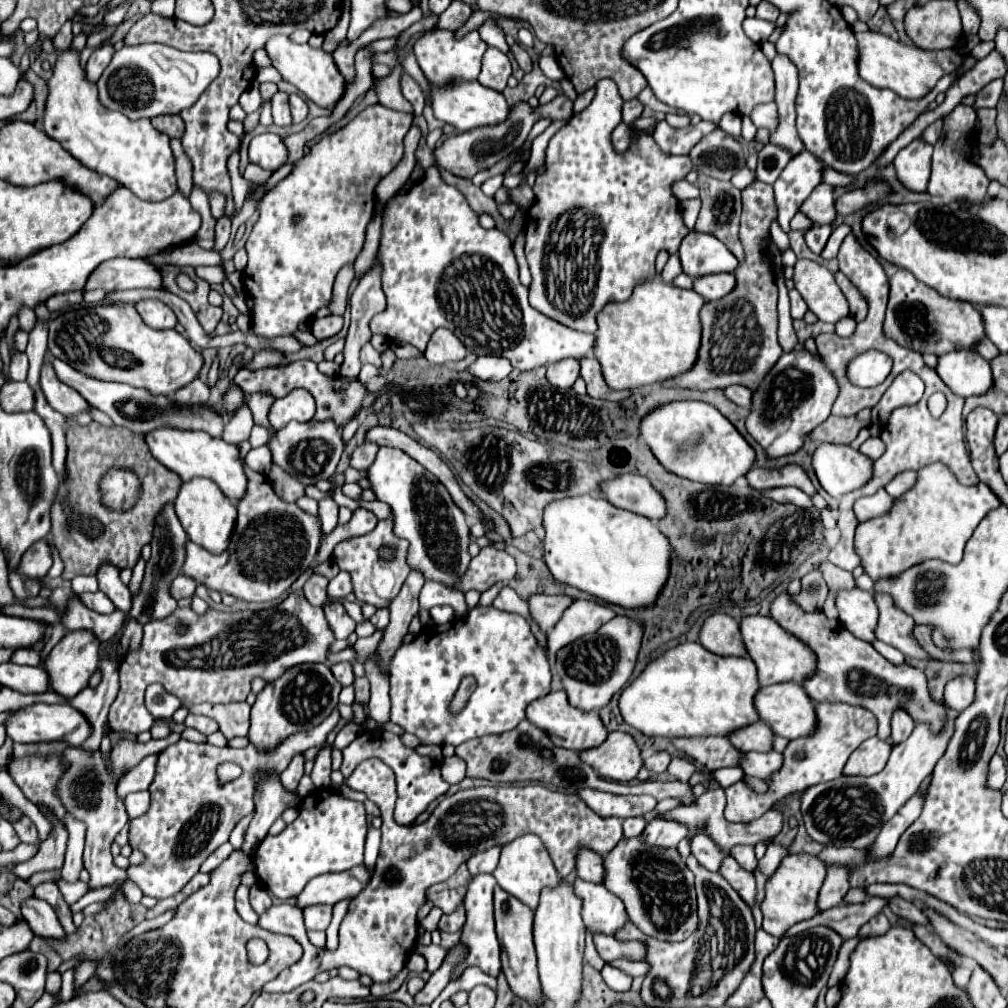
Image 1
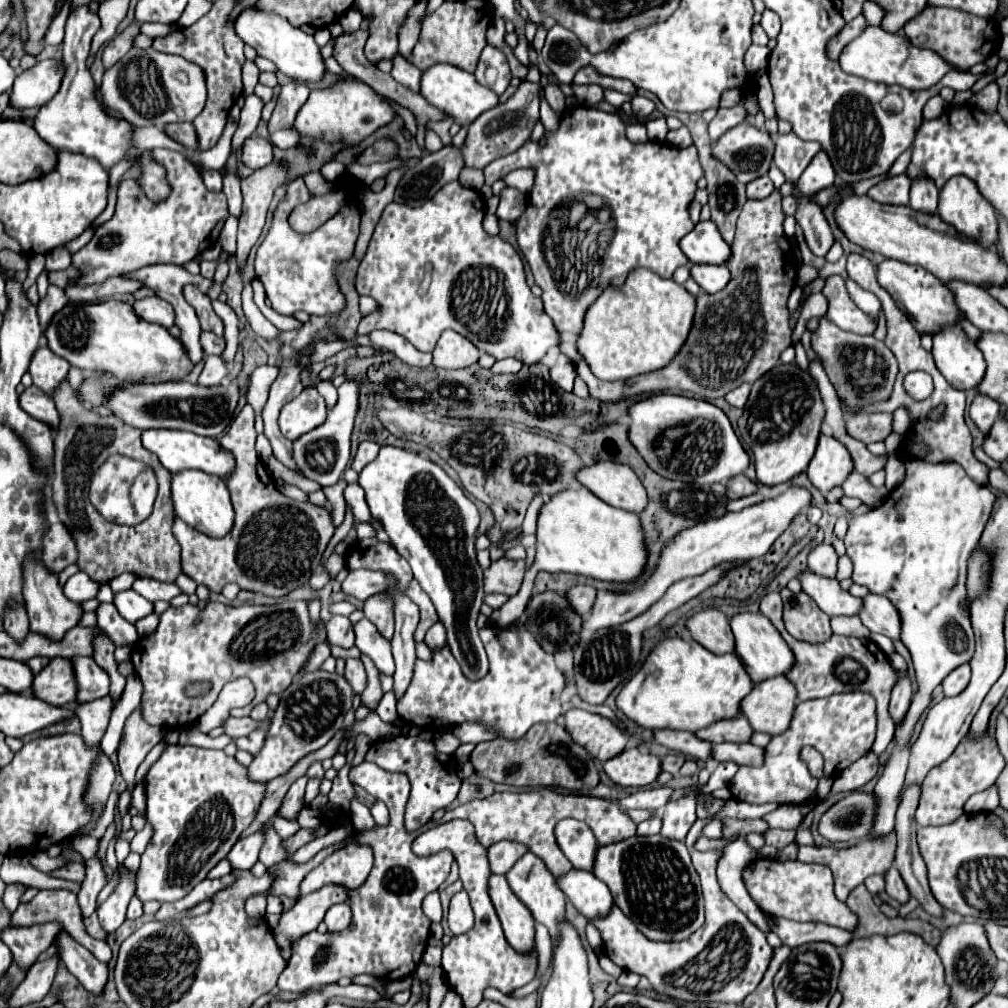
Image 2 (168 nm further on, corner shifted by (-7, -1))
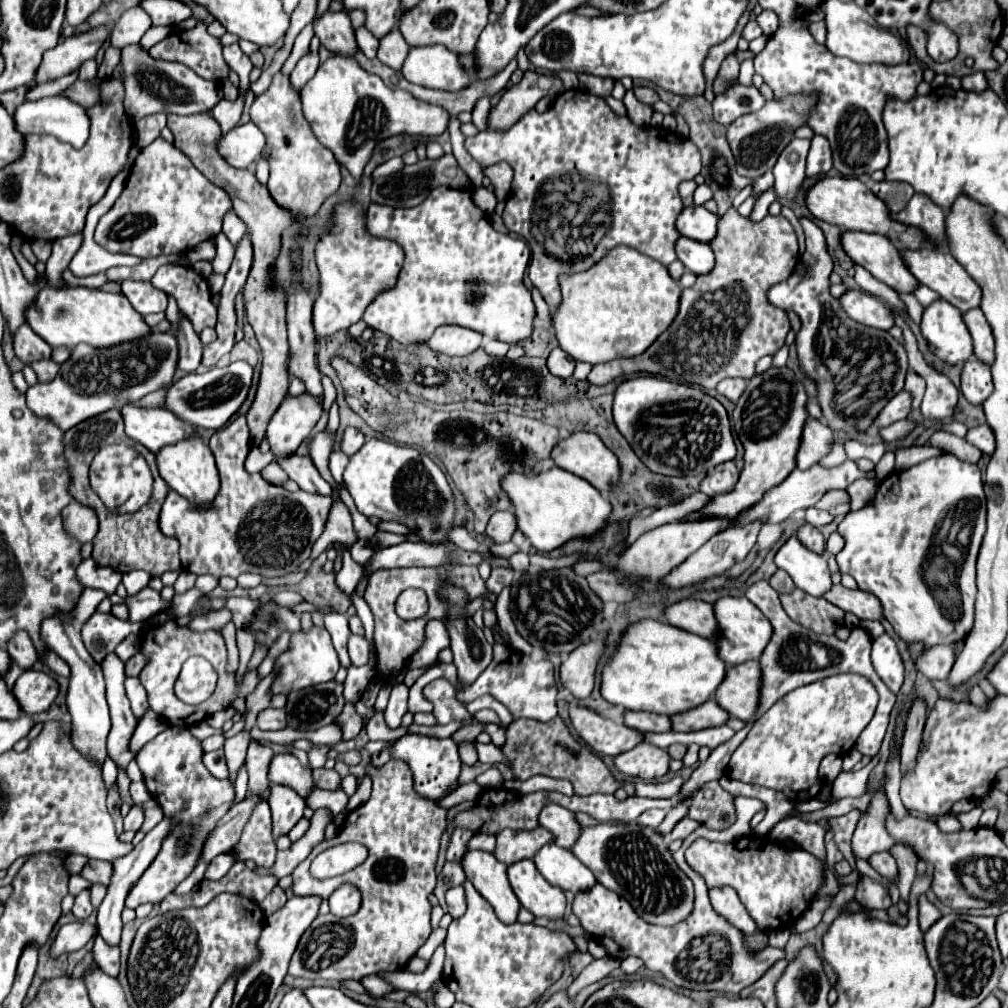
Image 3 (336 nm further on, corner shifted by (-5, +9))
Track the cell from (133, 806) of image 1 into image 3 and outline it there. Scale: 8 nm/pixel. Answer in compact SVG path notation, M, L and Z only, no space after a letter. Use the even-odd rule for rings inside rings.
M133 806L131 812L125 816L125 830L133 830L137 832L143 824L143 810L139 806Z

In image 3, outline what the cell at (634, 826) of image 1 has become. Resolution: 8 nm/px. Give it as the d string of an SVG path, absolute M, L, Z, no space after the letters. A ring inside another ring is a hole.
M647 810L645 814L641 814L641 816L637 818L637 822L639 822L639 824L643 824L643 826L657 828L657 826L663 822L665 814L667 814L665 810Z

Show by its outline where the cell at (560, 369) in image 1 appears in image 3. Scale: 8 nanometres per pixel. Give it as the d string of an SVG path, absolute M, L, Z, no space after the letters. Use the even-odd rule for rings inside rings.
M555 348L547 358L547 368L557 378L569 378L575 368L575 360L561 348Z

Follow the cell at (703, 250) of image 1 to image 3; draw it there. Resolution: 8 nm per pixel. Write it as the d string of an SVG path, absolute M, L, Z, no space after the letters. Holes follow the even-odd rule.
M691 206L677 218L677 230L685 238L709 244L717 236L717 222L719 218L713 212L705 210L703 206Z

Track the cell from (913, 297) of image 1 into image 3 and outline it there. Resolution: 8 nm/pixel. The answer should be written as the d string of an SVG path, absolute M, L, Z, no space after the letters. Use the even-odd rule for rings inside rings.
M845 232L841 242L843 250L855 264L861 264L867 272L871 272L883 284L891 286L895 292L913 294L917 290L917 278L909 274L911 270L891 240L879 234Z

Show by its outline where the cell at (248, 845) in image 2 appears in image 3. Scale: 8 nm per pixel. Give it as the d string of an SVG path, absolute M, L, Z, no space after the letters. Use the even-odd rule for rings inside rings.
M223 852L219 856L215 856L205 872L205 878L211 878L211 880L219 880L227 874L227 870L235 864L235 854L233 852Z

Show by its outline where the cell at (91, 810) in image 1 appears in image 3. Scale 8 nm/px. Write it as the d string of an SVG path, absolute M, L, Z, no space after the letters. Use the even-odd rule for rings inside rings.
M89 888L83 890L77 898L75 898L75 906L73 906L73 914L79 918L79 920L85 920L89 914L93 912L93 906L91 906L91 898L89 898Z

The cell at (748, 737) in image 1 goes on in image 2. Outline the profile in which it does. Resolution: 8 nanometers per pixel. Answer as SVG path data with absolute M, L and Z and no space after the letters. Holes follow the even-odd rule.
M739 714L735 716L735 720L719 720L699 732L695 732L695 736L699 736L699 740L707 740L711 744L719 744L719 742L749 742L753 734L753 728L747 724L747 720Z

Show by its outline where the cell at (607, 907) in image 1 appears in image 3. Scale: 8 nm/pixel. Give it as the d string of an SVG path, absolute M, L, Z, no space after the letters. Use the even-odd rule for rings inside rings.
M545 844L533 858L537 870L547 878L553 886L561 890L569 890L573 894L589 892L597 880L593 872L571 854L571 850L559 848L555 844Z

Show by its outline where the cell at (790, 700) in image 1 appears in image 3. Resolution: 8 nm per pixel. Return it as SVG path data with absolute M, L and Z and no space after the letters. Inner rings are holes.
M743 662L741 666L729 668L725 682L719 686L715 700L725 708L733 718L751 720L759 710L761 702L761 666L759 662Z

